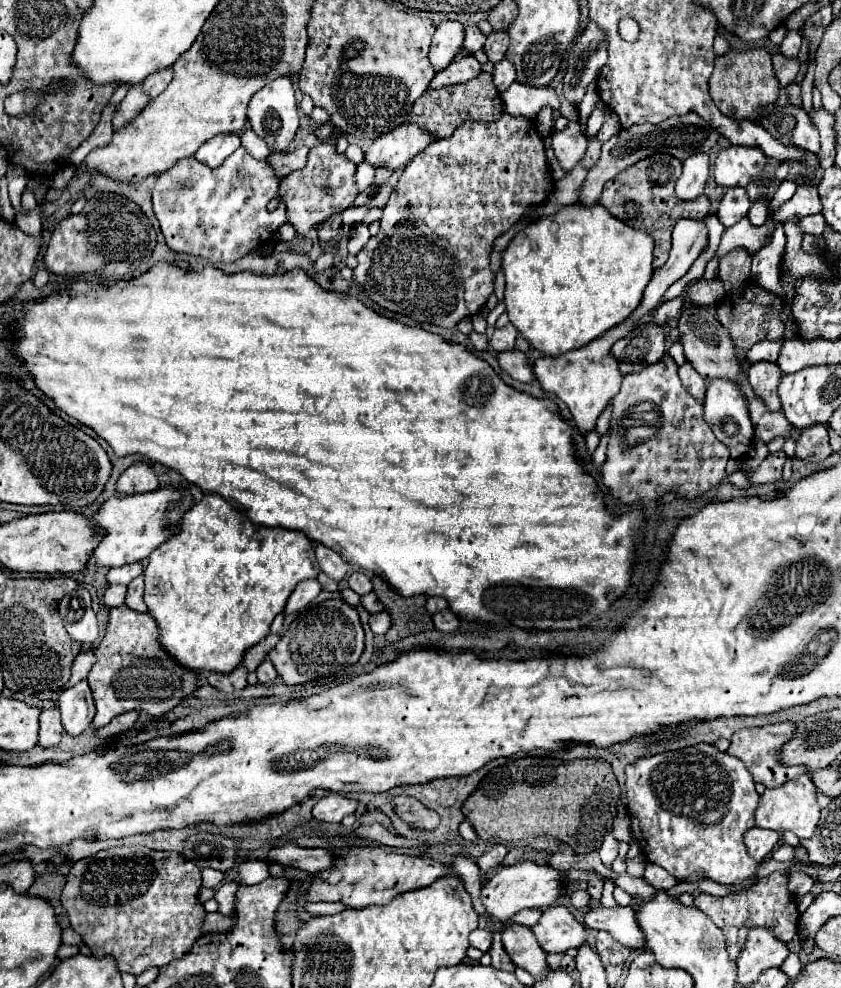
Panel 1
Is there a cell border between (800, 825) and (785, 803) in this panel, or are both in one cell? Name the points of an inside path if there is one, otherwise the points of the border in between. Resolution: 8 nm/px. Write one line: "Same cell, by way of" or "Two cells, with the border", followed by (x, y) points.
Same cell, by way of (802, 816)

